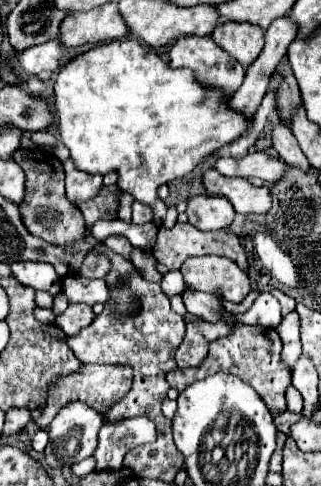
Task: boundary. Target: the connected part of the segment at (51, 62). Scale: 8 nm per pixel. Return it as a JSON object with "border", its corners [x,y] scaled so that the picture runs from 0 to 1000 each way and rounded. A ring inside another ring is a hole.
{"border":[[[156,82],[143,91],[93,95],[93,99],[81,99],[81,103],[50,111],[50,128],[81,152],[106,152],[118,160],[143,160],[143,156],[168,152],[193,132],[187,86],[181,82]]]}

